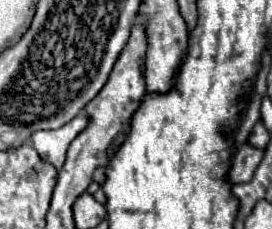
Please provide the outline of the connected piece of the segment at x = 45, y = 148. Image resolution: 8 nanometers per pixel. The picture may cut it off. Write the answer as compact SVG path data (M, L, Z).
M82 113L76 119L72 119L70 123L62 125L60 129L52 129L52 131L36 131L30 141L34 145L34 149L38 151L38 155L52 163L56 169L60 169L66 161L66 149L72 143L72 139L88 125L88 117Z

